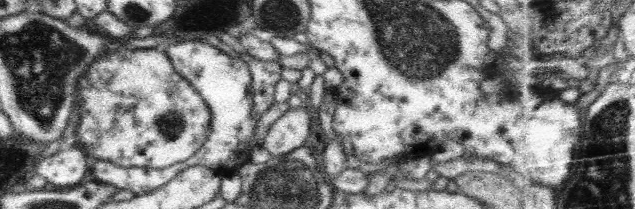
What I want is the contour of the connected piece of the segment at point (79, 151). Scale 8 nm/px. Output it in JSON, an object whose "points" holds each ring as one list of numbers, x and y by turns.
{"points":[[76,142,65,151,41,158,35,165,35,172,55,186,70,188,88,179,91,161,84,148]]}

